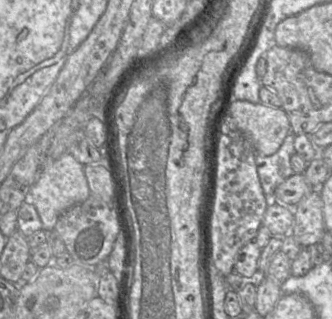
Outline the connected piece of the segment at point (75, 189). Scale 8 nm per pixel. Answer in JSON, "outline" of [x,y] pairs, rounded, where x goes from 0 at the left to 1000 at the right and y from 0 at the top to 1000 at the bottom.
{"outline":[[[193,480],[160,508],[145,508],[111,549],[108,567],[93,583],[78,630],[96,639],[130,702],[127,718],[163,718],[175,680],[202,655],[250,636],[271,614],[271,592],[253,542],[253,517],[238,511],[214,483]]]}

